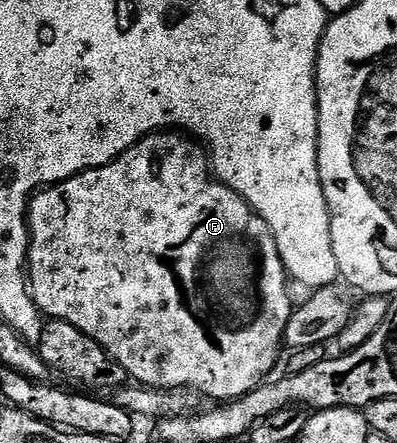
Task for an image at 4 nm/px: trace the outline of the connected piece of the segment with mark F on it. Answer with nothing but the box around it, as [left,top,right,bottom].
[28,132,296,400]

